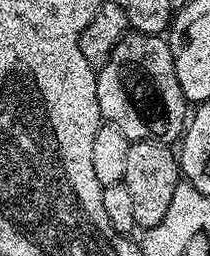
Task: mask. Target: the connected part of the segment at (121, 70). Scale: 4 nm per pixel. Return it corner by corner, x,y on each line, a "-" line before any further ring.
130,31
115,45
115,51
97,75
99,111
108,124
119,127
131,143
163,141
173,143
184,134
187,102
175,75
175,63
168,40
155,33

